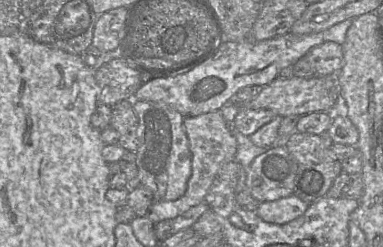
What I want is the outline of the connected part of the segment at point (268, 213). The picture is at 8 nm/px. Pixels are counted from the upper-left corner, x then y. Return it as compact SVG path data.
M293 194L275 201L261 202L255 213L265 222L283 225L303 215L308 207L309 204Z

